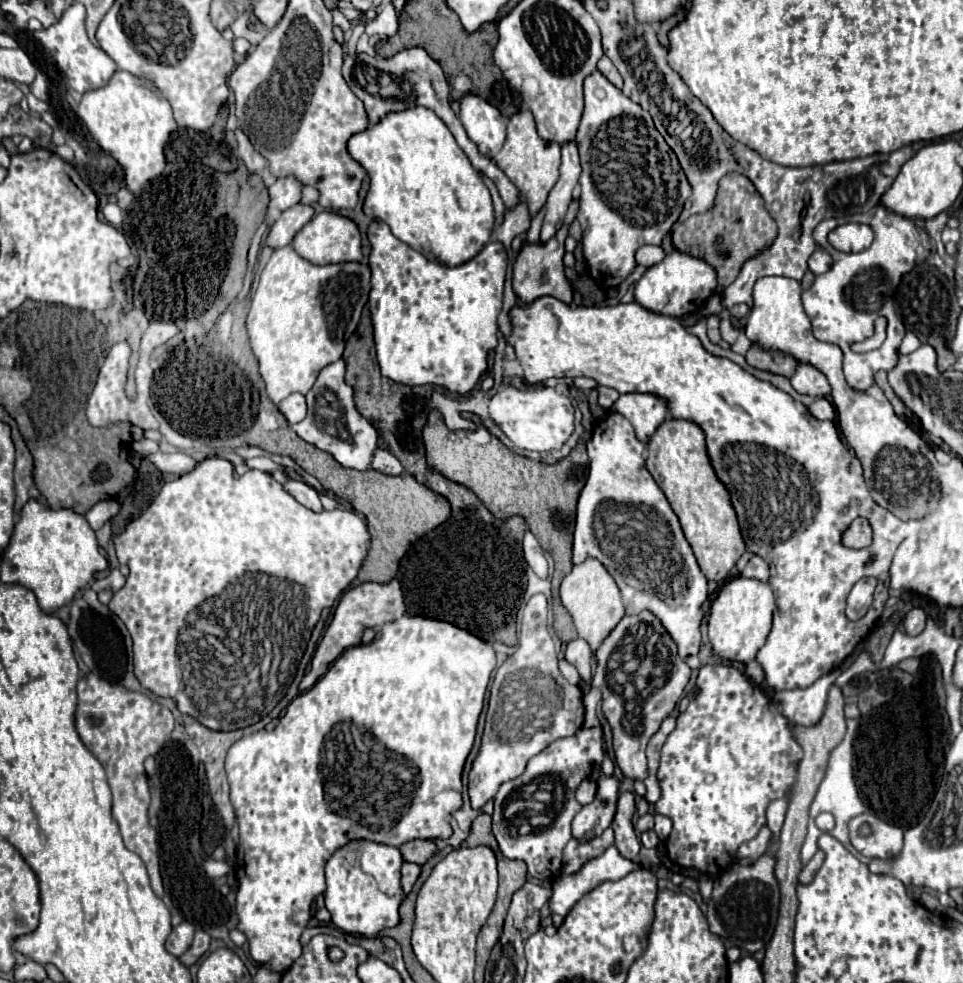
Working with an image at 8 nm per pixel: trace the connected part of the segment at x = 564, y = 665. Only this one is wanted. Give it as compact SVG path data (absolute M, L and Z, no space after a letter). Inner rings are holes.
M560 660L560 672L562 672L562 676L564 676L570 684L580 684L580 676L578 676L576 668L574 668L570 662Z

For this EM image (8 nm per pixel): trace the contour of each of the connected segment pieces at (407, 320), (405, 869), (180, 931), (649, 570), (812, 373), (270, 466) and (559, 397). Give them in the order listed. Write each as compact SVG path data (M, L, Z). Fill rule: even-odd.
M374 220L376 224L370 224L368 226L368 240L372 244L372 252L370 252L370 270L372 270L372 290L370 290L370 300L368 300L368 306L370 306L370 312L372 312L372 324L374 324L374 344L376 344L376 360L378 360L378 366L382 370L382 376L398 382L398 384L406 384L406 386L424 386L424 384L434 384L434 386L444 386L448 388L450 392L458 392L458 394L466 394L470 392L478 378L482 376L482 372L486 370L488 366L488 352L492 348L496 348L498 344L498 338L496 338L496 332L498 332L498 314L502 310L502 290L504 290L504 276L506 276L506 248L500 244L500 242L490 242L484 246L484 250L474 256L470 262L462 264L462 266L456 266L456 268L448 268L448 266L442 266L438 262L430 262L426 260L420 252L412 250L408 244L400 242L388 228L388 224L380 224L380 220ZM430 336L440 336L440 360L434 362L430 360Z
M404 862L404 866L402 866L402 890L404 890L404 894L408 894L412 890L412 886L418 880L420 872L422 872L422 866L420 864Z
M182 922L180 926L172 928L172 934L166 940L166 950L174 956L182 956L190 948L192 938L194 938L194 926L190 922Z
M612 412L612 416L604 420L604 442L600 436L600 450L596 450L596 444L590 450L592 460L598 458L600 462L592 462L594 492L582 492L578 500L572 562L582 564L586 558L596 558L598 562L602 562L610 576L618 580L626 614L634 616L644 610L652 612L676 642L678 654L686 658L690 654L698 654L700 650L700 622L704 618L702 606L708 600L708 580L700 572L692 548L682 534L678 516L672 512L664 492L646 470L644 452L646 446L634 436L632 424L622 414Z
M798 362L790 382L796 392L810 396L828 396L832 390L826 376L807 363Z
M250 458L250 460L244 460L244 464L248 468L256 468L256 470L266 470L266 472L272 472L272 470L282 470L278 464L274 464L270 458Z
M506 384L490 398L488 412L494 424L518 448L524 450L534 452L558 450L570 438L572 432L574 406L570 402L570 390L566 384L558 384L556 388L530 388L530 390L520 390L512 384Z

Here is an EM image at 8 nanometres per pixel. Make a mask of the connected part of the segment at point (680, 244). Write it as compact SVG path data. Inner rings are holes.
M730 172L718 182L718 196L708 212L690 216L688 220L680 222L680 226L674 228L672 232L676 250L686 252L694 258L702 258L710 266L714 266L718 272L718 284L722 288L732 284L742 264L750 256L756 256L760 250L772 244L774 236L776 236L776 222L766 212L762 196L754 188L754 184L744 174L738 172ZM714 238L722 238L722 240L714 242Z

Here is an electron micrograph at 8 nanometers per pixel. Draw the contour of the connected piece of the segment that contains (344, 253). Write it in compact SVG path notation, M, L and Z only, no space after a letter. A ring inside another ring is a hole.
M334 212L316 214L294 238L294 250L312 264L342 264L342 262L360 262L362 260L362 238L356 224L350 218L344 218Z

